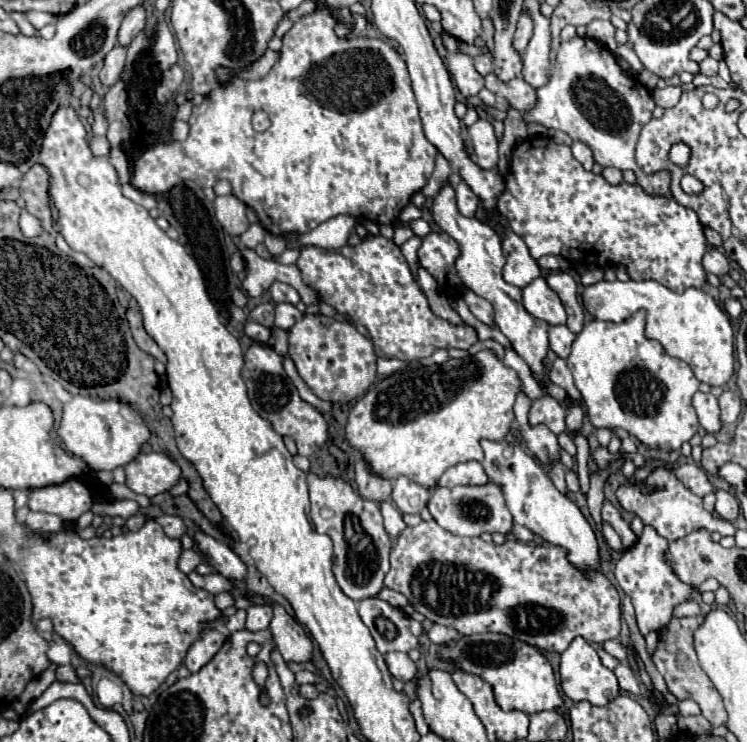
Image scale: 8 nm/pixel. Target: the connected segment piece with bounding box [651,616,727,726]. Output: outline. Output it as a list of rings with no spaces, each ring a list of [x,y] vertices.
[[[695,616],[695,618],[673,618],[669,622],[669,626],[667,626],[665,636],[657,642],[657,650],[653,652],[651,660],[657,666],[659,674],[665,678],[667,688],[677,696],[677,700],[685,700],[685,698],[695,700],[699,704],[699,708],[701,708],[701,714],[713,726],[723,726],[727,722],[727,712],[723,708],[723,698],[719,696],[717,688],[709,680],[709,676],[699,666],[697,654],[693,650],[693,632],[695,632],[695,628],[699,628],[701,622],[703,622],[703,616]]]

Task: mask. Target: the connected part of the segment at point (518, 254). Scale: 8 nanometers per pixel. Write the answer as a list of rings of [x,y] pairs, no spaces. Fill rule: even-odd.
[[[511,230],[503,238],[503,254],[507,258],[507,262],[503,266],[505,282],[523,288],[523,284],[529,284],[531,280],[541,276],[541,268],[529,256],[525,242],[517,234],[513,234]]]

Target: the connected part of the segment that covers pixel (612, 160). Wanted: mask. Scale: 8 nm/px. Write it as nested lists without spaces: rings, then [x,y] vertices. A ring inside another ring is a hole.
[[[573,38],[571,42],[563,42],[557,54],[557,62],[553,68],[553,74],[549,78],[549,82],[541,88],[537,88],[537,100],[535,106],[527,112],[523,112],[523,120],[525,124],[535,122],[541,124],[545,128],[555,128],[561,130],[565,134],[569,134],[573,140],[579,140],[583,144],[587,144],[593,150],[595,162],[601,168],[613,166],[617,170],[633,170],[637,176],[637,184],[643,188],[645,194],[651,196],[671,196],[669,192],[669,176],[667,172],[657,172],[657,174],[645,174],[637,162],[635,162],[635,146],[639,140],[639,132],[641,128],[651,120],[651,112],[655,108],[655,102],[651,98],[651,92],[647,88],[643,88],[637,80],[629,78],[613,52],[599,48],[593,40],[589,38]]]

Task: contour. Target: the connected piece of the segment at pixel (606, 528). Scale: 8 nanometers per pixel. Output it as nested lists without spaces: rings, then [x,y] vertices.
[[[603,521],[603,530],[602,533],[608,543],[608,545],[615,551],[621,552],[624,550],[621,539],[619,535],[613,530],[613,527]]]

